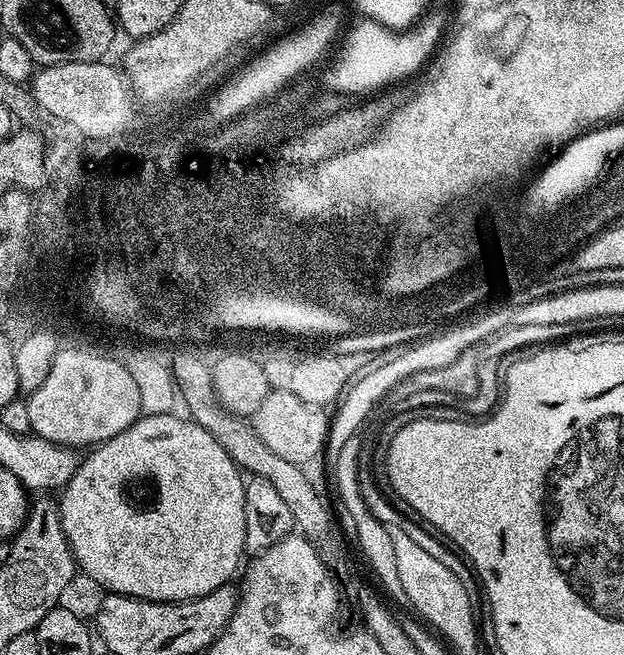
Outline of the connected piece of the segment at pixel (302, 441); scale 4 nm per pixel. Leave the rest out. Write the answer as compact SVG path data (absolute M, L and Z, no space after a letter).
M271 389L262 401L262 406L258 406L256 413L250 417L250 423L258 438L266 442L268 449L274 450L274 454L284 461L301 466L308 466L319 452L321 455L328 443L329 413L302 402L302 398L294 398L294 394L286 394L286 390Z

